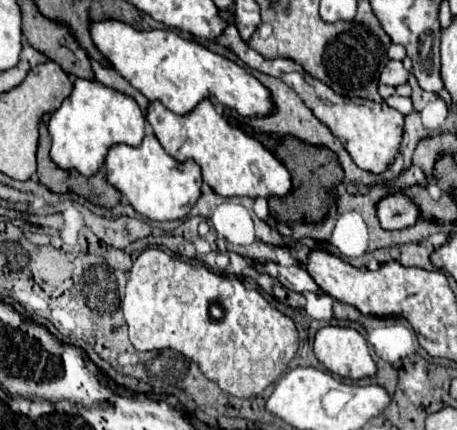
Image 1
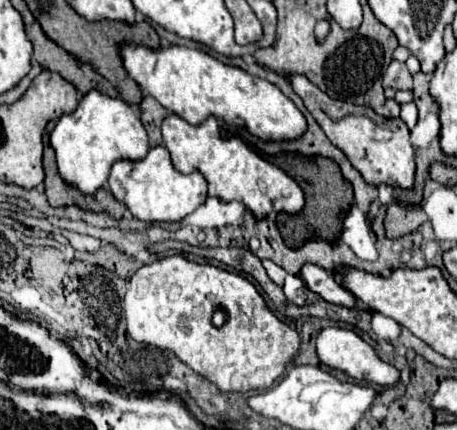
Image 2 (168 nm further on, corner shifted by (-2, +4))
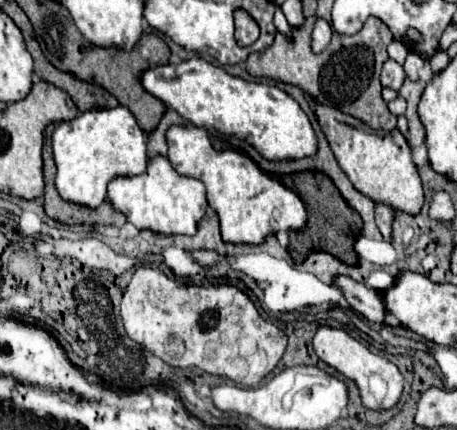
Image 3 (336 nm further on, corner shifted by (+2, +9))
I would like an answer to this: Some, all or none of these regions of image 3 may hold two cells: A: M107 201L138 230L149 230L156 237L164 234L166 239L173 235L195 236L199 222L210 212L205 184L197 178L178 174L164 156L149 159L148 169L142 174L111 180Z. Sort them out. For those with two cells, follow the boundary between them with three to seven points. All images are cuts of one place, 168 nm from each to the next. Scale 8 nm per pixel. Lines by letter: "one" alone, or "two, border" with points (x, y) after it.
A: one

